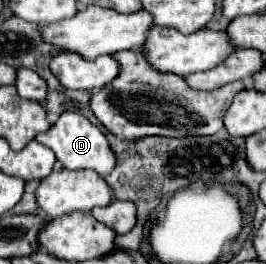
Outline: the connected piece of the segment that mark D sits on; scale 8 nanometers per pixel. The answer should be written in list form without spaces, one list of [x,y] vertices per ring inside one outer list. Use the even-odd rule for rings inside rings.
[[[73,111],[61,113],[61,117],[57,119],[57,123],[49,131],[39,133],[35,137],[35,141],[39,141],[41,145],[49,147],[55,153],[57,161],[65,169],[93,169],[101,177],[105,177],[115,167],[115,155],[111,153],[107,137],[103,135],[103,131],[99,127],[95,127],[93,123],[89,123],[89,119],[83,117],[81,113],[73,113]]]

